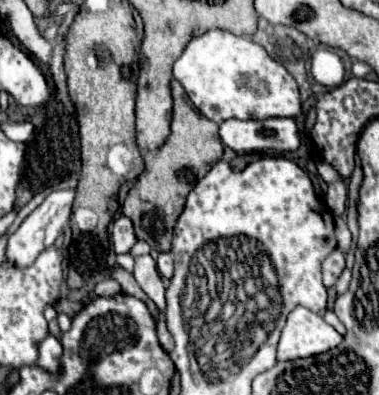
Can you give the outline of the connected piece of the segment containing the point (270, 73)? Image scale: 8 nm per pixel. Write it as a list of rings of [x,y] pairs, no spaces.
[[[210,29],[192,37],[172,71],[198,111],[214,123],[222,123],[230,117],[266,119],[300,115],[300,93],[294,77],[252,39],[222,29]]]

